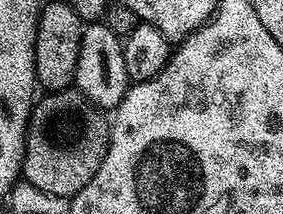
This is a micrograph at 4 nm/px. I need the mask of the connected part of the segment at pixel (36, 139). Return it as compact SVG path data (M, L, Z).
M57 89L40 96L27 122L22 180L40 191L49 191L49 195L75 197L77 191L97 175L105 159L110 134L111 126L104 110L91 104L78 89Z

